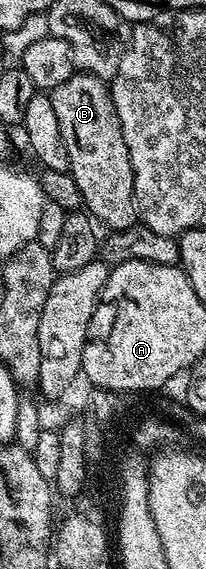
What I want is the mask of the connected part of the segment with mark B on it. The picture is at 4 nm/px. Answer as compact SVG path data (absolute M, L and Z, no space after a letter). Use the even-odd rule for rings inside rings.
M80 70L66 82L62 82L62 86L51 89L50 95L54 102L54 115L58 117L58 126L62 129L62 142L66 142L67 173L78 186L83 207L97 225L105 224L105 229L113 232L126 230L138 220L134 198L134 170L130 166L126 138L122 138L118 110L114 110L111 87L98 77Z

